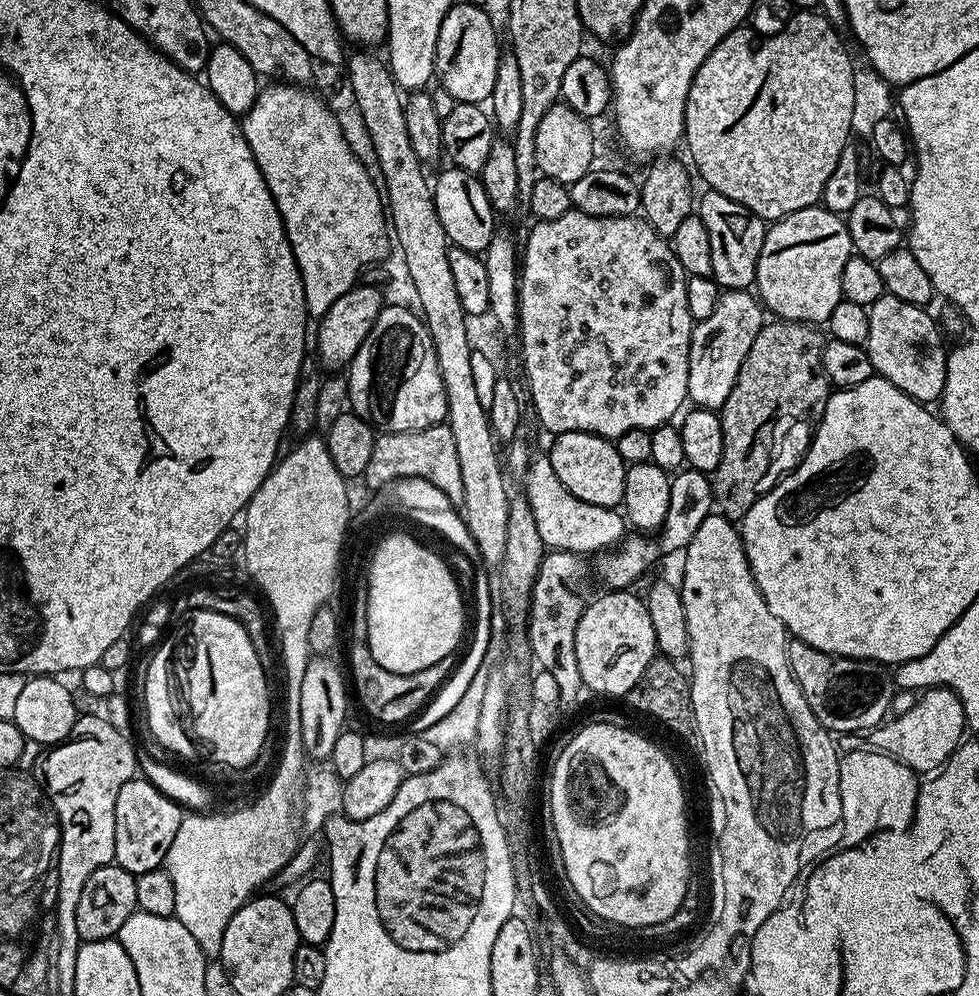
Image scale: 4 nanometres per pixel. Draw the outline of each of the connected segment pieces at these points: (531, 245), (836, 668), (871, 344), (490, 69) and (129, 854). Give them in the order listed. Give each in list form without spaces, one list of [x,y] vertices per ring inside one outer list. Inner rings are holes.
[[[571,210],[553,220],[537,219],[528,232],[528,241],[522,244],[520,268],[520,348],[524,351],[524,372],[528,375],[528,392],[532,395],[532,408],[540,424],[551,434],[562,432],[589,432],[615,442],[630,430],[651,430],[667,424],[672,415],[688,400],[687,366],[691,348],[694,321],[686,306],[686,273],[682,262],[674,254],[671,243],[660,236],[639,215],[588,216]]]
[[[795,638],[788,642],[788,665],[810,710],[820,725],[833,734],[871,730],[889,715],[894,680],[885,665],[831,656]]]
[[[885,294],[868,308],[868,317],[870,334],[866,347],[873,369],[915,400],[939,401],[944,394],[949,349],[944,348],[944,336],[928,310]]]
[[[453,3],[446,18],[442,18],[436,47],[435,75],[444,83],[441,84],[443,91],[459,103],[483,105],[494,90],[501,55],[502,47],[491,18],[476,4]]]
[[[143,778],[126,781],[122,790],[118,790],[118,802],[114,806],[115,863],[135,877],[161,867],[185,815],[185,809],[166,798],[150,781]]]

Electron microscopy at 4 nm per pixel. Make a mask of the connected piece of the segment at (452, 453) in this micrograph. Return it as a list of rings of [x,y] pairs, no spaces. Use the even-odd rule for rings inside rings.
[[[447,423],[435,424],[417,432],[384,432],[377,435],[374,451],[370,453],[370,466],[366,466],[363,478],[372,490],[387,489],[396,480],[407,476],[428,479],[446,494],[451,502],[462,498],[462,470],[458,470],[458,450],[454,446],[454,434]]]

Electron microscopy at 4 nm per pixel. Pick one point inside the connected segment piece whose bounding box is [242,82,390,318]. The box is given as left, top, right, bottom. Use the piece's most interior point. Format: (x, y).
(335, 218)

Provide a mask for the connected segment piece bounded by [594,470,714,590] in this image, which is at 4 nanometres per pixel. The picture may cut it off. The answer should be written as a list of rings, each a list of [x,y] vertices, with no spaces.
[[[680,470],[671,477],[672,485],[670,486],[670,506],[666,506],[666,518],[662,522],[662,526],[658,529],[658,537],[660,536],[660,544],[648,534],[628,534],[620,541],[618,545],[609,551],[601,551],[594,560],[594,572],[600,576],[604,576],[603,587],[608,590],[626,590],[632,586],[632,583],[655,562],[660,556],[660,548],[664,552],[683,553],[687,549],[688,543],[694,538],[694,534],[698,534],[698,526],[702,526],[702,522],[710,515],[713,515],[714,505],[712,502],[712,482],[705,473],[695,470]]]

